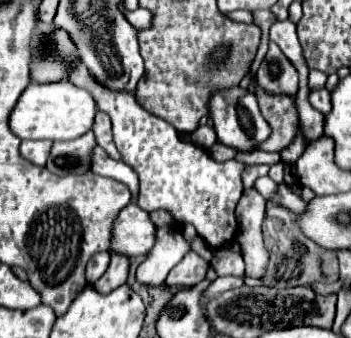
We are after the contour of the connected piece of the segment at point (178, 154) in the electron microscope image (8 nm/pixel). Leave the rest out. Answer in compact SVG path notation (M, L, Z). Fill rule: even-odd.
M80 59L70 63L68 79L78 87L88 89L98 109L110 115L116 149L120 151L122 161L126 161L140 179L138 207L148 213L154 209L168 209L180 225L192 223L198 235L212 249L232 243L238 229L234 209L242 197L244 163L234 159L218 163L206 149L180 141L178 131L170 123L142 109L132 91L110 91L110 87L98 87L98 83L90 79L90 71L86 71L86 65Z

